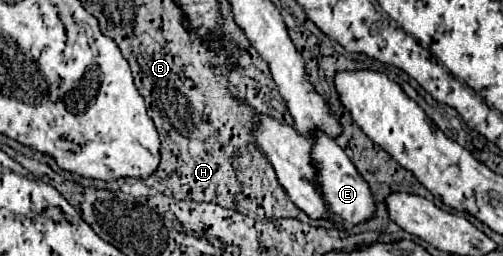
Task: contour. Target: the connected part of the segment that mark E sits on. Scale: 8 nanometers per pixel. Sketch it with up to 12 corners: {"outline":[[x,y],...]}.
{"outline":[[321,132],[313,162],[331,214],[375,216],[375,198],[347,154]]}

